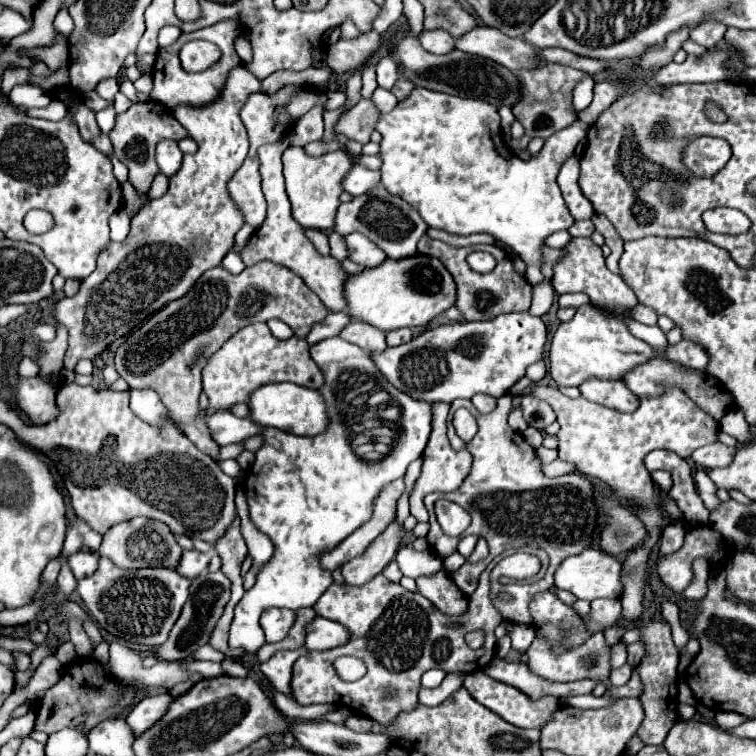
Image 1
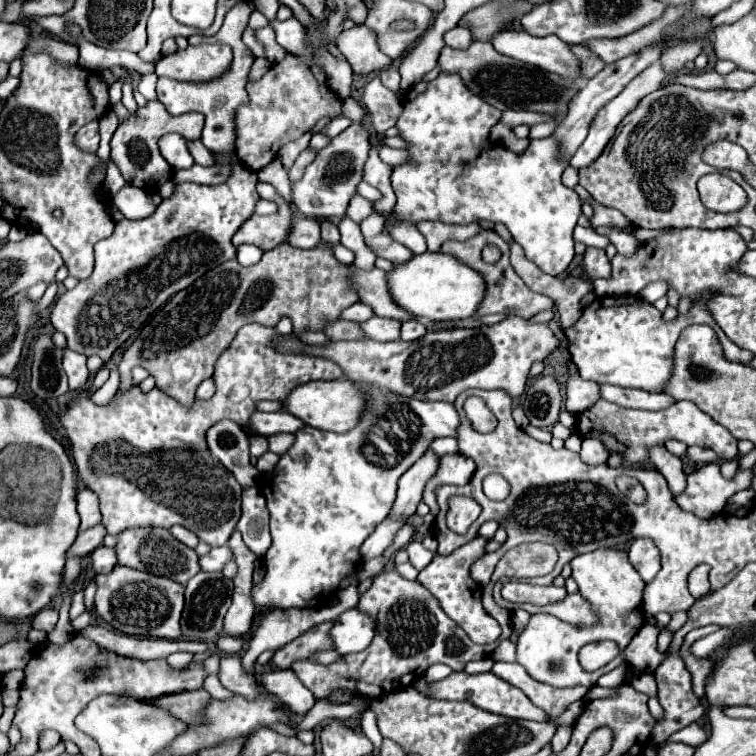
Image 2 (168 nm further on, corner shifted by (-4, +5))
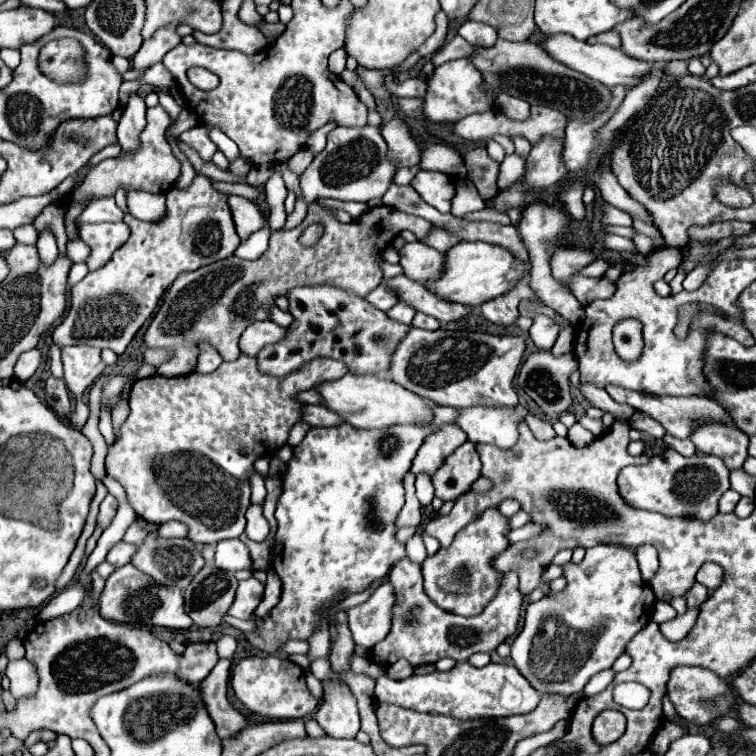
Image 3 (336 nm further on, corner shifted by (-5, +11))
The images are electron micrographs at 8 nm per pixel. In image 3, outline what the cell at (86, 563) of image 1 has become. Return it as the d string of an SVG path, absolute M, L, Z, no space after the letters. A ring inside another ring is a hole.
M120 541L118 545L114 545L110 549L110 553L106 555L106 561L110 561L114 567L122 567L122 565L128 565L136 553L136 545L130 545L130 543L124 543Z

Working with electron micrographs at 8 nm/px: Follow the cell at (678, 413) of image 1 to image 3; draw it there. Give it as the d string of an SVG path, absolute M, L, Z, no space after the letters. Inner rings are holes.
M700 425L690 439L698 451L720 457L730 471L740 469L748 459L748 435L732 425Z

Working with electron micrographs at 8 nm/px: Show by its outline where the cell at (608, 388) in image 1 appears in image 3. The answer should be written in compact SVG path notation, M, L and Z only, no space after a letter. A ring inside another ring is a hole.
M608 385L606 391L616 403L628 403L634 409L652 415L656 421L660 421L664 425L664 429L670 435L674 435L678 439L688 439L690 433L694 433L694 429L698 425L698 419L720 419L722 423L734 425L732 417L726 413L726 409L722 409L718 403L714 403L714 399L706 399L706 397L658 397L658 395L648 395L648 393L622 389L622 387L616 387L616 385Z

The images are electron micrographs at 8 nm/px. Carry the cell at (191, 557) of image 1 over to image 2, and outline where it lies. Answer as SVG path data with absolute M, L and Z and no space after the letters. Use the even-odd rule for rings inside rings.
M223 545L223 547L213 547L207 555L199 557L199 565L201 565L201 571L221 571L229 559L233 559L233 555L229 547Z

